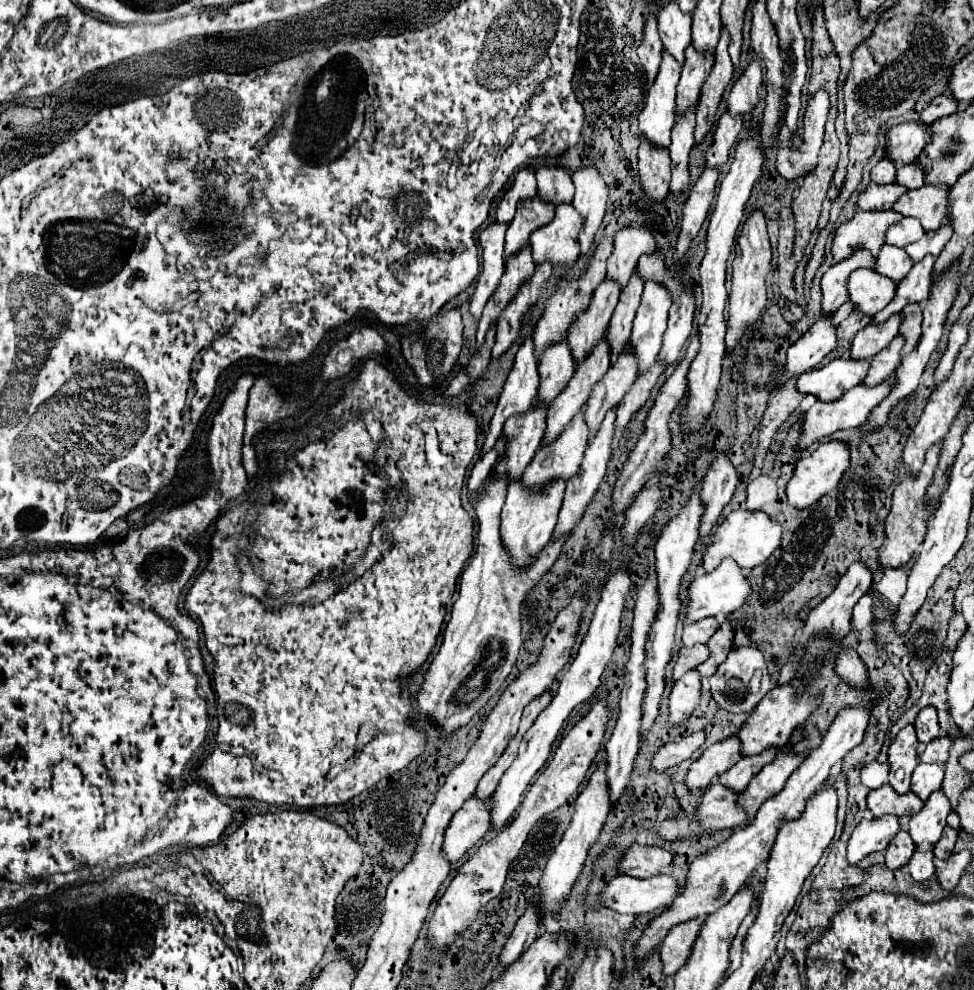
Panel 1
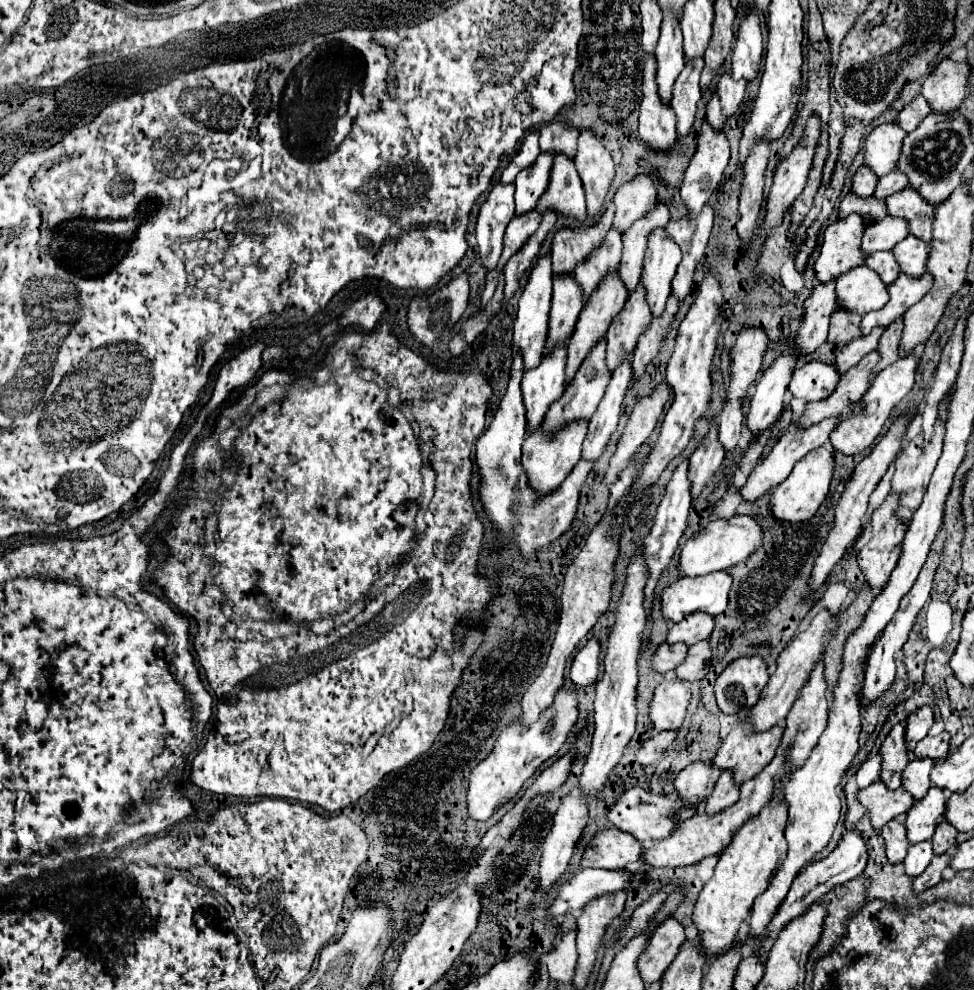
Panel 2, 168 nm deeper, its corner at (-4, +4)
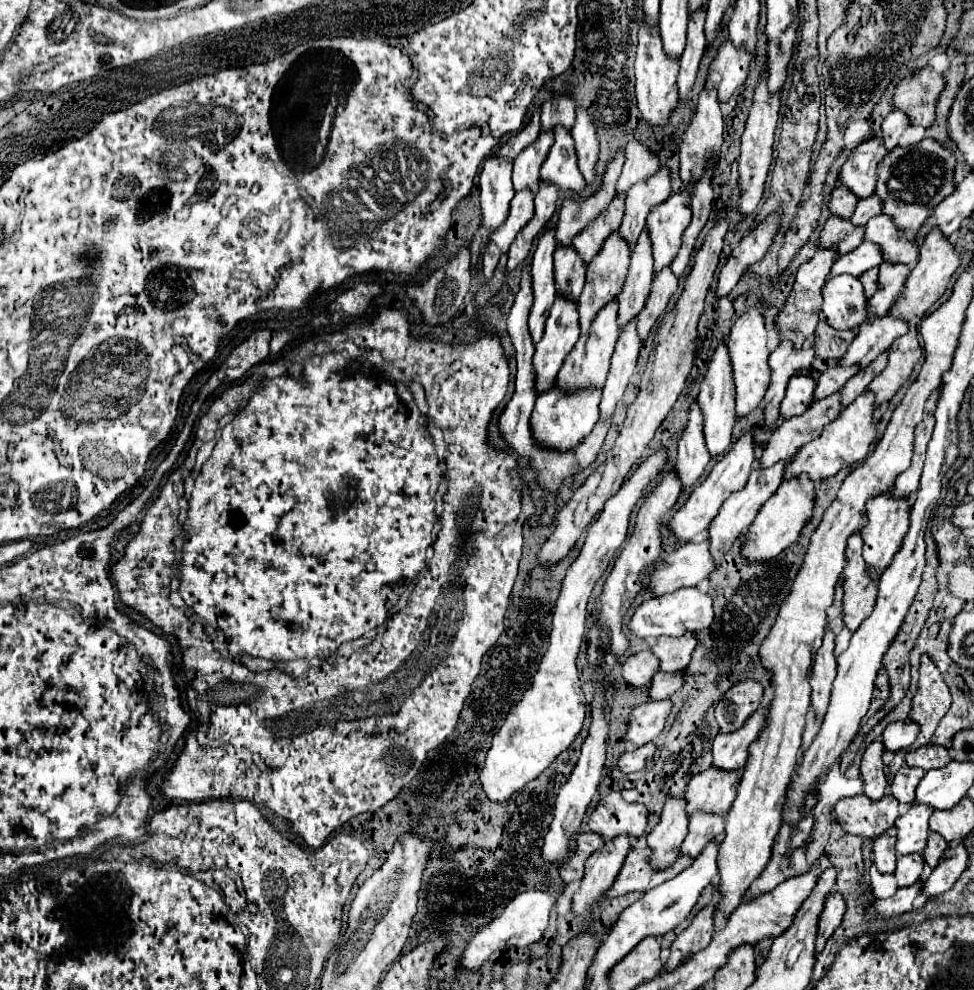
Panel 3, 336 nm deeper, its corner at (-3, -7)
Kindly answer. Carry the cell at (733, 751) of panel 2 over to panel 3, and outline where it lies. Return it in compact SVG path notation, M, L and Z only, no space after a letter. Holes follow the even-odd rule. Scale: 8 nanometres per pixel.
M709 767L707 771L697 773L685 789L687 813L703 809L709 813L725 815L737 795L737 781L741 775L743 769L719 771L719 767Z

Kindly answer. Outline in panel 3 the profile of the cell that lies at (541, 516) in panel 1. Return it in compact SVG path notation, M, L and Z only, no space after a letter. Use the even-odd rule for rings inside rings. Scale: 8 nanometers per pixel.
M551 389L549 393L539 395L531 415L531 433L535 443L547 451L567 453L577 449L585 441L585 437L593 431L599 419L599 401L601 401L601 393L593 389L577 391L573 395L561 395L561 391Z

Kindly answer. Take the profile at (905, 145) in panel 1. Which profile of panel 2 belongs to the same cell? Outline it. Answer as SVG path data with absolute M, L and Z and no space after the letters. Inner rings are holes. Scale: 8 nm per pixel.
M880 124L876 126L864 140L864 164L876 174L876 176L884 176L890 170L896 168L896 156L900 154L902 148L902 140L904 140L906 132L898 126L898 124Z

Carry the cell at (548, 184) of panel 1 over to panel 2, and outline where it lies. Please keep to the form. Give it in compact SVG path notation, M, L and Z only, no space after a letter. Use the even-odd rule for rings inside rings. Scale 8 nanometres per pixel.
M552 120L540 128L540 150L564 152L566 156L574 156L578 134L580 132L576 128L566 126L560 120Z

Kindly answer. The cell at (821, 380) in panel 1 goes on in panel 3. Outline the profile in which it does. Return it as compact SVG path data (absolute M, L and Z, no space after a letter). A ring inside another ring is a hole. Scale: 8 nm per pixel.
M793 375L787 385L785 399L781 401L781 415L793 417L793 415L803 415L807 407L815 401L815 379L809 375Z

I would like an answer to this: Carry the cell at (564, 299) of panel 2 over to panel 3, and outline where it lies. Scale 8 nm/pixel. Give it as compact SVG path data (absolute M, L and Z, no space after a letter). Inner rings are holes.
M573 247L555 249L555 289L557 295L567 295L567 299L579 301L585 285L585 263Z

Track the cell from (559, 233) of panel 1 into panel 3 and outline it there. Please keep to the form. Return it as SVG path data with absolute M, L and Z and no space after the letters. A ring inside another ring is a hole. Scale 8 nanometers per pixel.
M555 127L555 143L543 163L541 179L551 181L557 189L581 197L585 191L585 179L577 169L577 155L573 147L571 133L563 127Z

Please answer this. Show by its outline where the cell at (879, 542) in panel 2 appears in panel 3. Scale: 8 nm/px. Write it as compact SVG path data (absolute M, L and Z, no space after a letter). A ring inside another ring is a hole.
M855 533L847 541L849 563L843 571L845 575L845 603L843 621L851 631L855 631L875 607L875 595L879 593L877 579L867 575L867 563L863 563L863 537Z

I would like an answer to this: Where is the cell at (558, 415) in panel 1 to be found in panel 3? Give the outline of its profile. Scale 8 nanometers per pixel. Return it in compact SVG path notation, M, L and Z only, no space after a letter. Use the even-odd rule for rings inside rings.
M615 231L599 251L599 255L587 265L587 281L583 287L583 293L579 297L579 325L581 325L581 335L585 335L591 327L591 319L603 309L611 299L617 299L619 291L623 289L623 281L627 279L627 263L629 263L629 247L627 243L619 237Z

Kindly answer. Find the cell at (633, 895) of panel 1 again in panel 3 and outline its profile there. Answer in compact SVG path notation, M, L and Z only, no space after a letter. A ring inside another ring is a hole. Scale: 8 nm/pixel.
M547 889L547 891L525 891L521 895L517 895L499 917L495 917L491 923L487 923L485 927L481 927L475 937L471 939L469 947L463 953L461 965L465 969L477 969L481 967L497 949L509 947L509 945L517 945L517 947L525 947L529 943L535 943L543 937L543 931L549 925L549 913L551 907L559 901L559 897L565 893L565 889Z

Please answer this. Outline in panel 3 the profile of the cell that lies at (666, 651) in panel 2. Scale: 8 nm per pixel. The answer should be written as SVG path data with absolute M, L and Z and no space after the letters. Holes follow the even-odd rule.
M651 649L639 651L623 663L623 677L635 687L647 687L657 671L659 671L659 659L651 655Z

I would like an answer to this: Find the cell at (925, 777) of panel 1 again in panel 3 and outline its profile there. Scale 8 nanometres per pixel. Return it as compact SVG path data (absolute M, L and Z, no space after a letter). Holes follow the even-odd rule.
M899 769L891 781L891 793L899 803L907 803L911 805L915 801L915 787L919 785L919 781L923 779L925 771L919 769Z

